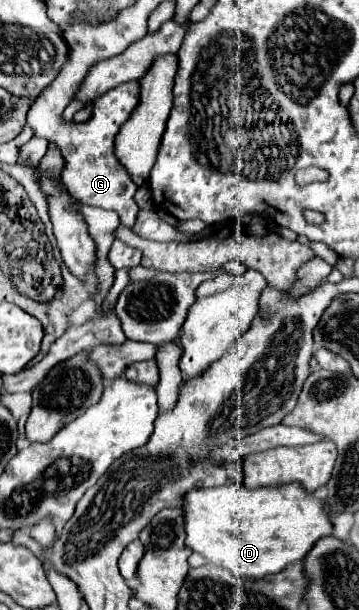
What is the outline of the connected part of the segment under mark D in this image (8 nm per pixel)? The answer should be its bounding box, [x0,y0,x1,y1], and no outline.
[183,483,331,579]

